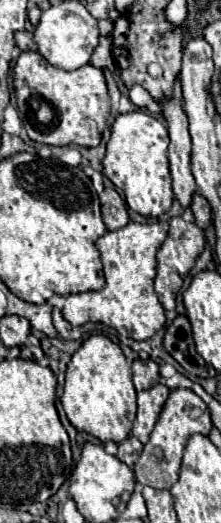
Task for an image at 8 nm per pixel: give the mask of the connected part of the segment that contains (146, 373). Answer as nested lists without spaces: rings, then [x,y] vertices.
[[[136,359],[132,363],[132,373],[134,373],[134,387],[136,387],[136,391],[150,389],[152,385],[156,385],[160,381],[158,365],[152,359],[148,359],[148,361]]]

